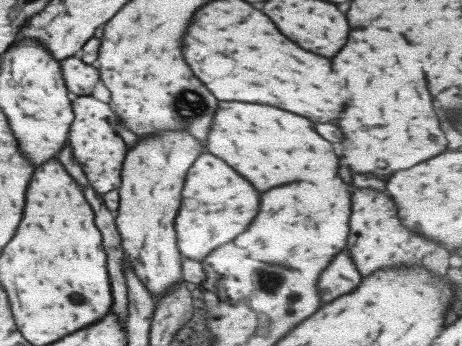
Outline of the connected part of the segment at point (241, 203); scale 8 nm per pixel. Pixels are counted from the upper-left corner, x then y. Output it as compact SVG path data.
M202 153L188 169L184 179L181 202L173 221L175 242L182 258L201 263L212 247L240 235L258 211L256 189L218 157Z

